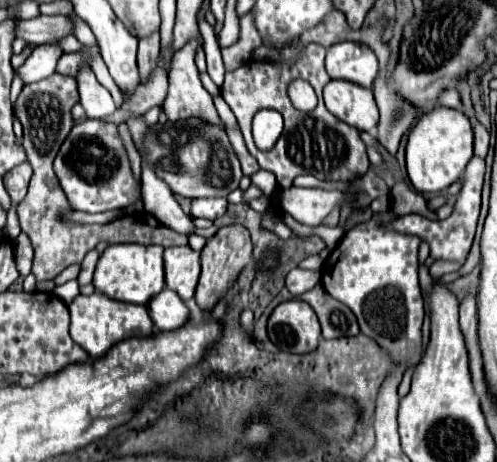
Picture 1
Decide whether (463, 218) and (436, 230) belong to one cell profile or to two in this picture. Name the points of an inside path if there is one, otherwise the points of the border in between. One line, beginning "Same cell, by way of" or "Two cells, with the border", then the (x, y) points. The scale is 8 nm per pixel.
Same cell, by way of (440, 232)

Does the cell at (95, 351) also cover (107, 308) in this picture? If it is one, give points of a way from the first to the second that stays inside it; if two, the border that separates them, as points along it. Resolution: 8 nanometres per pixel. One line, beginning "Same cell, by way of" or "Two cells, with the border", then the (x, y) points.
Same cell, by way of (100, 348), (101, 331)

